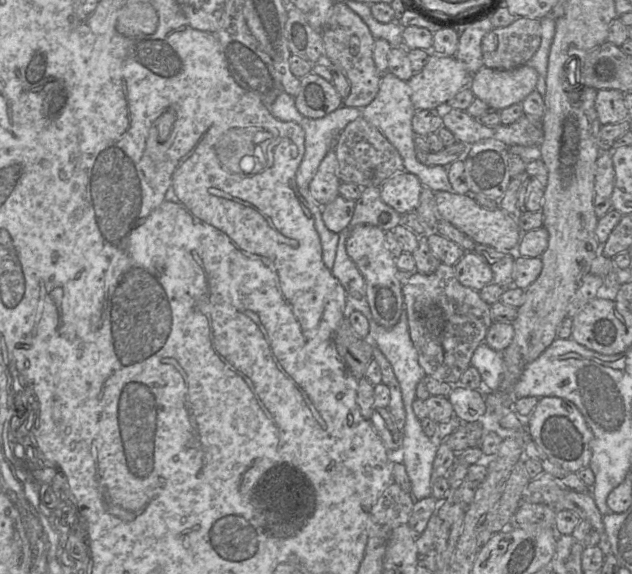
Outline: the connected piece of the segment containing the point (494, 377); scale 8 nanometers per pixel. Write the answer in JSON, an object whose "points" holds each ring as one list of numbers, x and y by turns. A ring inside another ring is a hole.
{"points":[[485,342,474,351,471,366,475,367,481,378,481,390,498,390,503,374,503,353,490,348]]}

